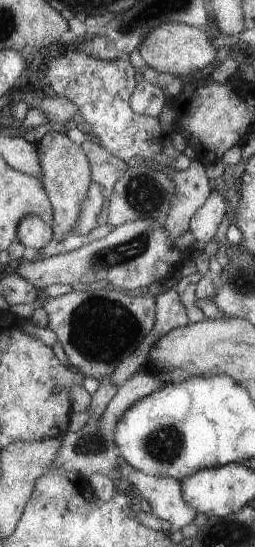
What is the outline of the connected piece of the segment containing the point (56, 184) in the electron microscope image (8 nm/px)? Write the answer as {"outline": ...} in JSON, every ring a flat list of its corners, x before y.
{"outline":[[47,131,38,142,34,143,34,146,42,169,40,182,46,188,52,206,52,214,48,220,52,239,59,242,74,230,76,218,80,214,80,202,86,198,86,190,90,186,89,160,80,145,72,142,66,133]]}

